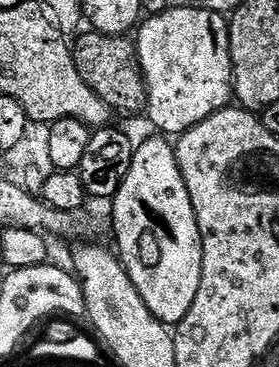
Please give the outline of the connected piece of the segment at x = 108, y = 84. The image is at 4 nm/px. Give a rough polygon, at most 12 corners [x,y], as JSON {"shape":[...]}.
{"shape":[[84,33],[80,79],[115,114],[146,109],[146,77],[126,35]]}

